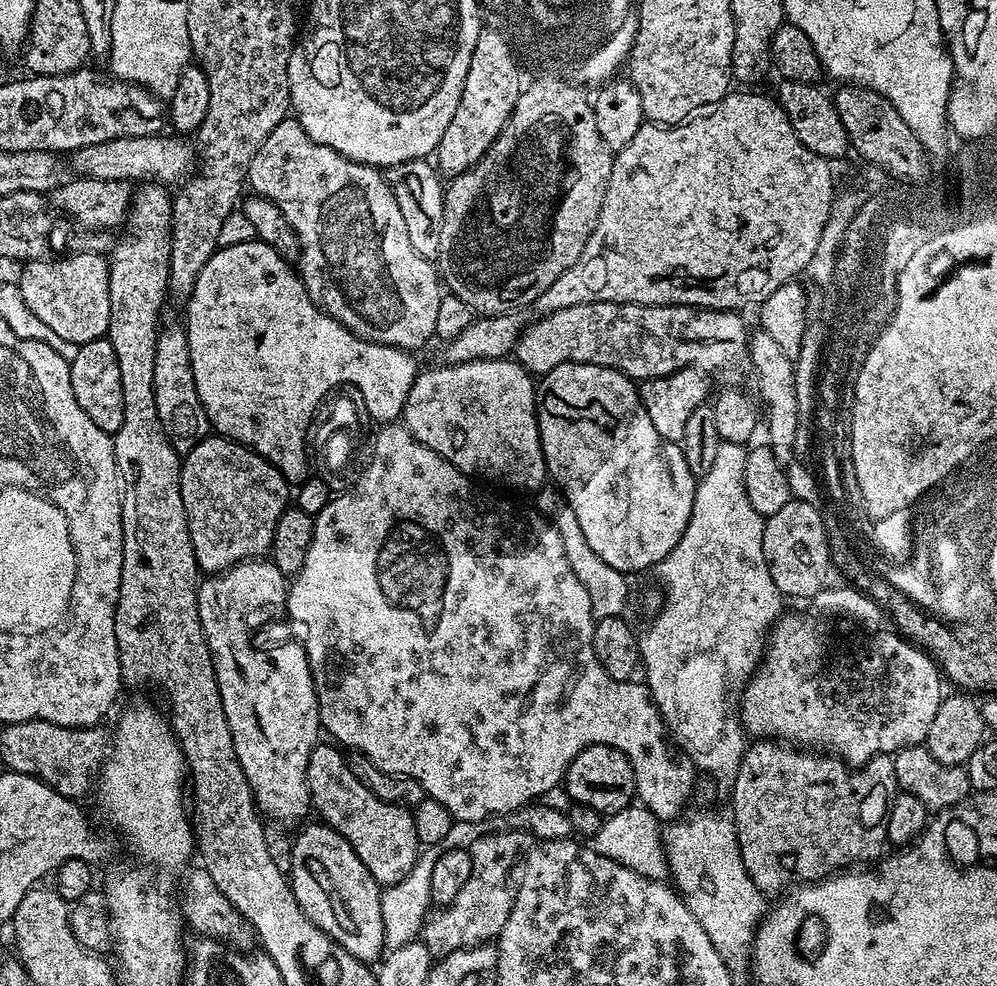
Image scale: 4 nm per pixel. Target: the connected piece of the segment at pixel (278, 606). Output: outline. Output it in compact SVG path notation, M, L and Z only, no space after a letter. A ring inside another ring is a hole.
M257 558L236 564L227 572L201 579L196 593L198 614L204 637L208 639L208 649L212 655L218 690L222 706L226 710L226 722L234 738L238 762L250 782L257 809L269 821L279 822L284 826L288 826L291 820L303 821L303 816L310 812L312 796L308 792L306 766L310 754L316 749L322 736L316 687L312 684L312 671L308 665L308 656L304 653L303 643L280 644L277 648L266 649L265 652L252 645L252 631L259 624L264 624L267 620L274 619L279 612L285 611L289 587L289 581L282 574L282 570L278 570L278 566L274 566L271 559Z

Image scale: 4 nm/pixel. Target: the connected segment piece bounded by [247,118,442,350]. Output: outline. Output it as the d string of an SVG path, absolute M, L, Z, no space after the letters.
M289 118L278 122L278 126L274 126L274 130L270 130L266 142L262 142L262 146L258 146L258 150L248 167L247 183L255 195L270 198L270 202L274 202L278 206L278 210L282 210L282 214L286 214L286 222L290 222L294 234L298 234L298 242L300 243L298 261L300 280L306 286L310 299L326 314L333 316L339 324L346 326L346 330L350 330L358 338L369 340L375 344L417 350L416 348L422 347L428 339L431 341L435 337L438 326L438 302L442 295L442 281L433 261L429 257L418 254L418 250L414 250L414 246L410 246L410 234L406 234L406 222L402 219L402 210L398 210L398 202L394 198L392 187L384 180L379 167L359 164L342 154L338 154L338 150L330 150L330 146L322 146L322 142L314 142L314 138L310 138L310 134L306 134L306 130L302 130L302 126L296 119Z

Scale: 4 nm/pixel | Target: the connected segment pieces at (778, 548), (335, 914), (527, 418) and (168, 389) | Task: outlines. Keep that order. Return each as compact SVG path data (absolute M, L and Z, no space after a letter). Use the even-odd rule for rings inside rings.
M790 499L782 510L765 519L762 554L766 554L770 578L774 578L774 586L778 586L781 596L797 596L800 600L806 599L807 596L808 599L815 598L829 583L828 568L830 572L832 564L823 511L810 502Z
M305 823L300 833L295 833L292 846L292 893L302 906L306 918L318 926L338 946L345 948L363 964L372 966L385 955L384 923L380 893L382 886L362 866L362 858L354 852L354 846L328 824Z
M505 358L503 360L475 360L465 364L441 363L441 368L432 368L429 372L421 371L417 375L414 386L410 386L410 394L404 403L404 415L402 423L405 428L410 430L410 434L418 442L430 446L442 458L446 458L453 464L459 472L467 474L469 477L476 478L476 475L485 476L488 480L501 480L504 484L513 484L516 488L532 488L539 490L546 484L546 469L544 466L544 451L540 445L540 431L536 425L536 394L537 385L533 377L515 359Z
M165 323L156 339L154 354L154 402L158 406L158 418L162 422L168 441L174 450L186 454L198 442L209 435L208 415L198 398L198 386L194 386L194 370L190 362L188 334L183 323Z

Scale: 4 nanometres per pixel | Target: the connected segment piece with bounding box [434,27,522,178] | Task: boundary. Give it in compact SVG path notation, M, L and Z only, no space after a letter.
M485 27L478 42L474 42L474 54L470 58L470 70L466 70L458 110L454 110L454 118L450 118L450 126L446 126L446 134L442 134L434 153L435 167L448 178L465 172L486 154L502 126L506 126L522 91L516 56L508 45L511 44L509 37L492 28Z

